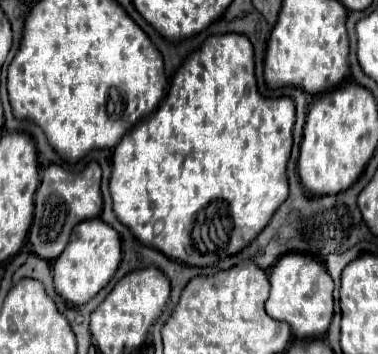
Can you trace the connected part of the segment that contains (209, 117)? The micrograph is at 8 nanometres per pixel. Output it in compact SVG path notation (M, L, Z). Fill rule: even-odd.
M225 33L225 35L213 35L209 37L211 41L205 41L199 49L189 53L181 67L177 69L167 97L161 101L159 109L135 125L129 133L123 135L123 141L113 151L113 171L111 171L111 197L113 197L113 213L115 217L131 229L131 233L149 247L155 247L163 251L167 257L187 263L187 265L215 265L217 261L225 259L227 255L239 253L243 247L247 247L257 233L269 223L273 213L279 209L279 205L287 199L289 193L289 183L285 175L285 167L291 155L291 145L293 145L293 123L295 123L295 103L291 97L281 97L277 101L265 99L255 81L255 67L253 67L253 45L247 35L243 33Z

